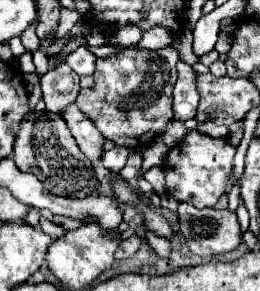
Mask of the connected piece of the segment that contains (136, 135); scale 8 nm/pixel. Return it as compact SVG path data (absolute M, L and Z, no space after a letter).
M165 47L159 51L143 51L143 49L129 49L125 53L115 53L109 57L97 59L97 71L95 71L95 87L93 89L83 89L77 97L77 107L95 123L99 133L113 141L115 145L129 147L129 149L139 149L145 143L151 143L155 137L159 137L165 129L165 125L173 119L171 111L171 93L173 85L177 81L177 65L179 55L173 47Z

